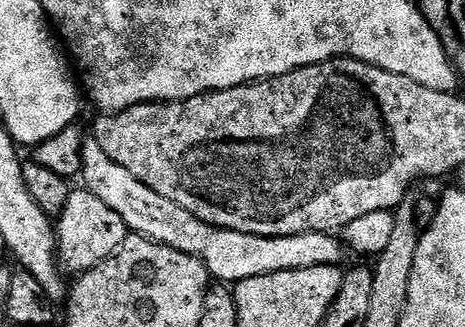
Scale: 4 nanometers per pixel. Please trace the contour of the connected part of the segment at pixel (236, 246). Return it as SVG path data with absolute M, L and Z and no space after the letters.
M92 136L86 137L83 144L80 177L85 178L84 189L99 196L99 200L103 200L107 208L115 208L115 212L123 216L132 233L140 234L142 238L150 238L152 242L162 242L164 246L170 246L179 252L187 252L187 256L195 256L221 284L236 284L255 276L312 266L337 266L340 263L343 246L338 239L338 243L333 239L336 237L332 233L264 238L224 230L199 220L199 216L191 216L187 208L179 208L179 204L159 196L159 192L151 192L147 184L135 180L135 176L131 176L131 172L127 172L123 164L115 164L115 160L111 160L111 156L107 156L107 152L99 148Z

